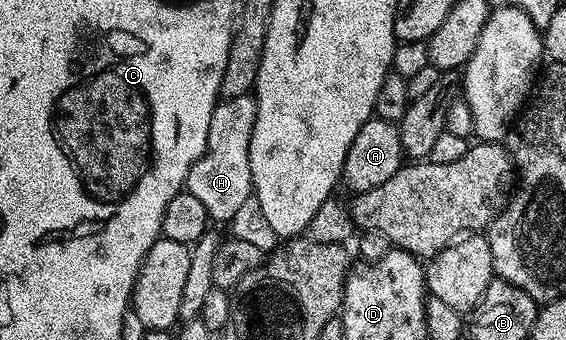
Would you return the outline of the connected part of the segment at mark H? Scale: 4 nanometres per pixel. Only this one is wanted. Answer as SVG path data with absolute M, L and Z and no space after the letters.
M246 95L218 100L215 111L211 115L211 127L207 135L205 154L193 164L185 180L185 189L191 195L195 195L195 199L199 199L199 203L203 203L210 222L232 222L235 211L239 211L239 207L246 199L254 196L253 180L251 179L251 131L255 127L256 114L256 100L252 96Z

